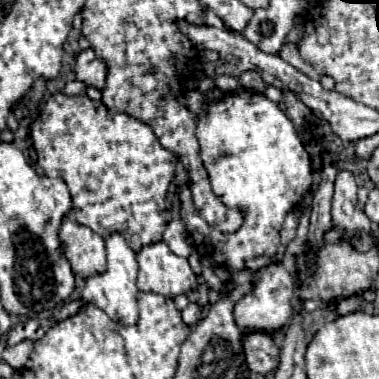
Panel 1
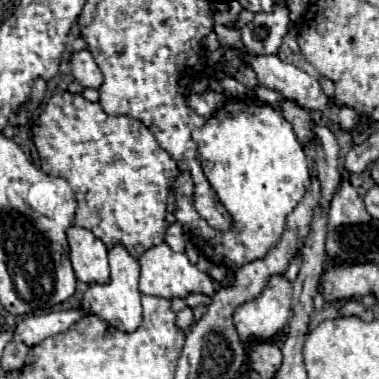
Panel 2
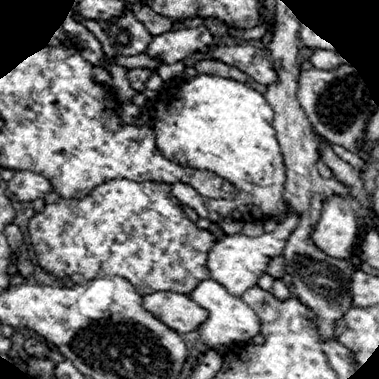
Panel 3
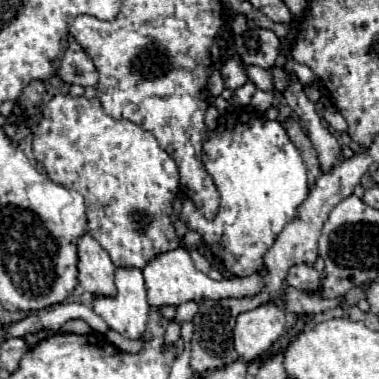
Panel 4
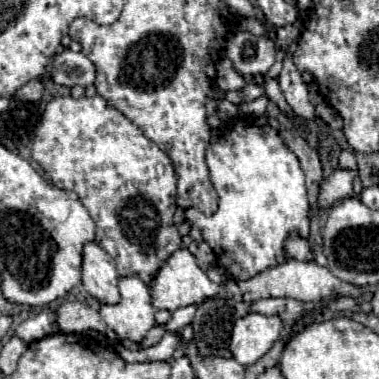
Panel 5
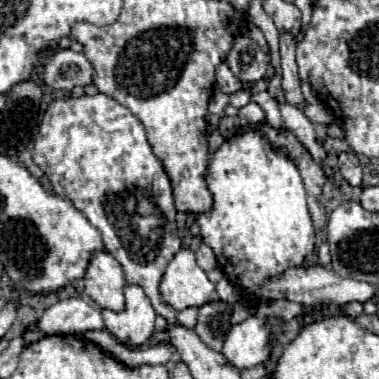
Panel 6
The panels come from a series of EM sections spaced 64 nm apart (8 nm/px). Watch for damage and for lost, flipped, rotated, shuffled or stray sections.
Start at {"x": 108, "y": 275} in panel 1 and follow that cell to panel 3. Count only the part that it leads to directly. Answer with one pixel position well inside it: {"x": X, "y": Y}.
{"x": 231, "y": 320}

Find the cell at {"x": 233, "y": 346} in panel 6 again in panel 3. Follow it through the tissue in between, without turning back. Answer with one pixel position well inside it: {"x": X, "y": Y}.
{"x": 336, "y": 233}

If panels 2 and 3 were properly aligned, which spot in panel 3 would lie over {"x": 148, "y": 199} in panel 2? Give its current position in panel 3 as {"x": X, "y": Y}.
{"x": 168, "y": 226}

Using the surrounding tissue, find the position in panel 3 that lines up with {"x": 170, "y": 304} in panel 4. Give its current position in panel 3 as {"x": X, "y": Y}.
{"x": 260, "y": 282}

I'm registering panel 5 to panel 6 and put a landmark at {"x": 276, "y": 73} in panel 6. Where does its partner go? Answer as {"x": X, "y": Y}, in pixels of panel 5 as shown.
{"x": 276, "y": 73}

